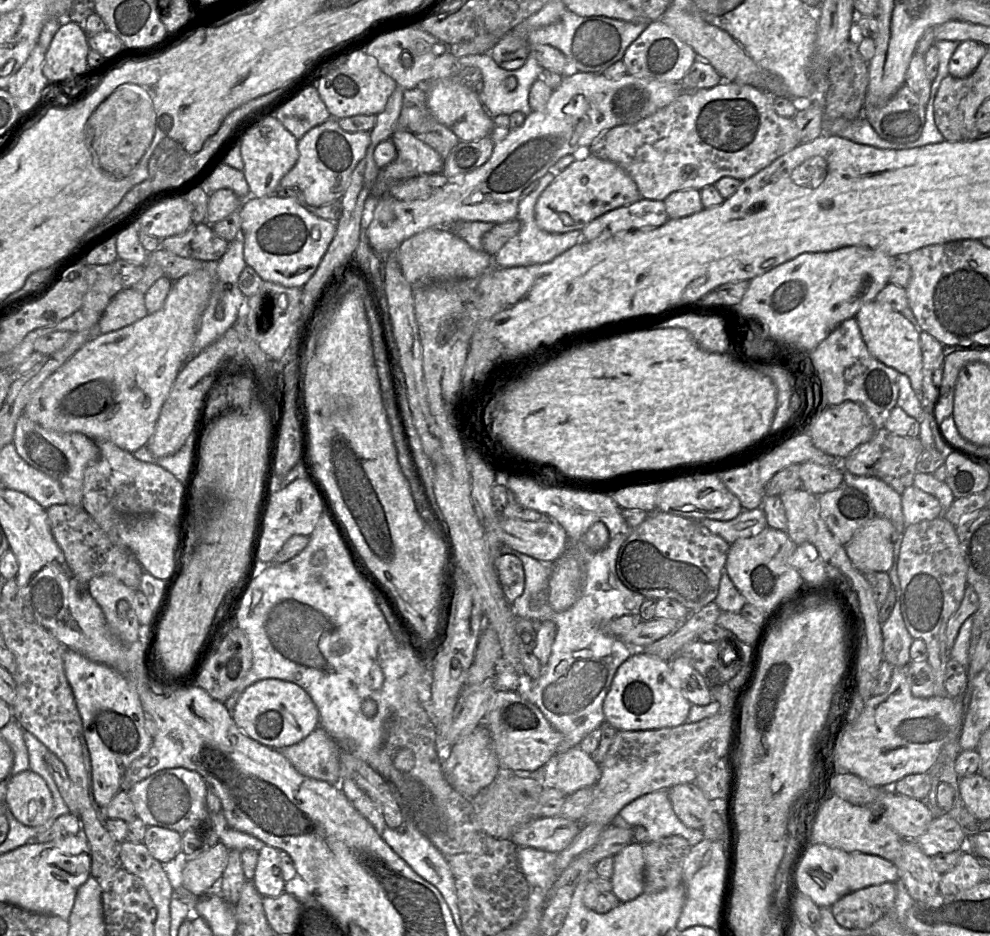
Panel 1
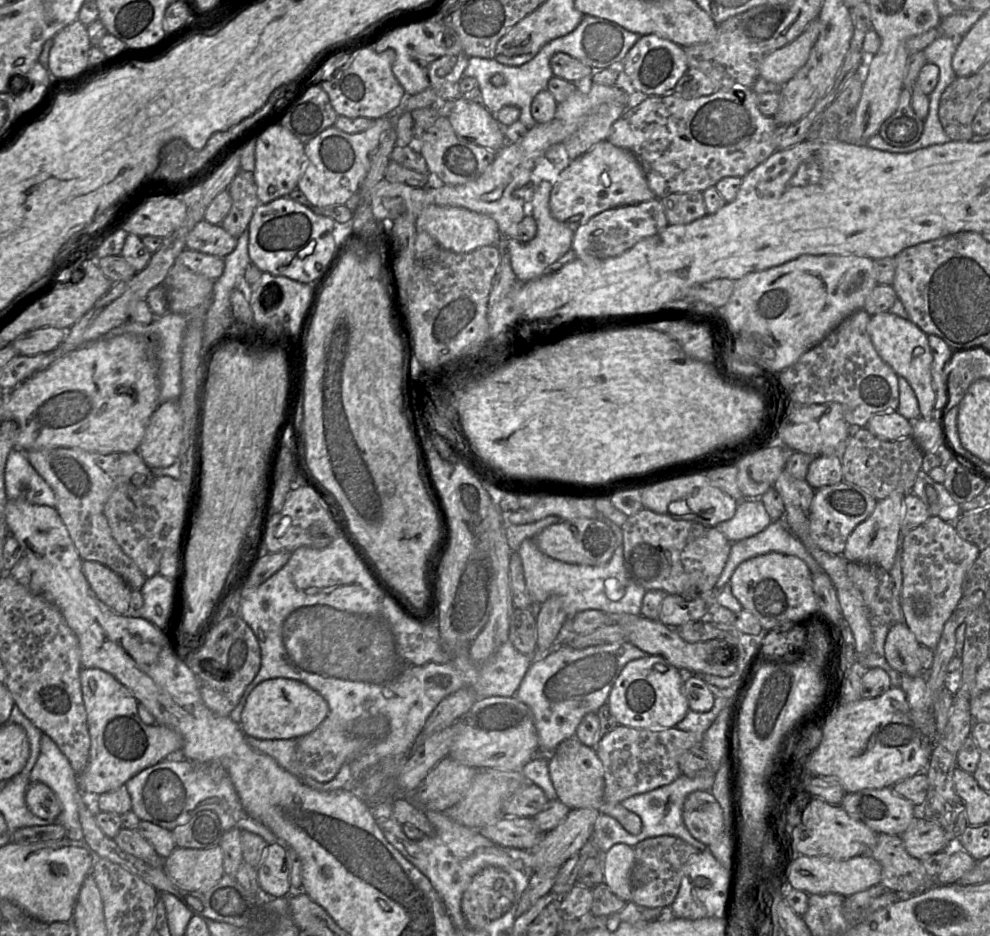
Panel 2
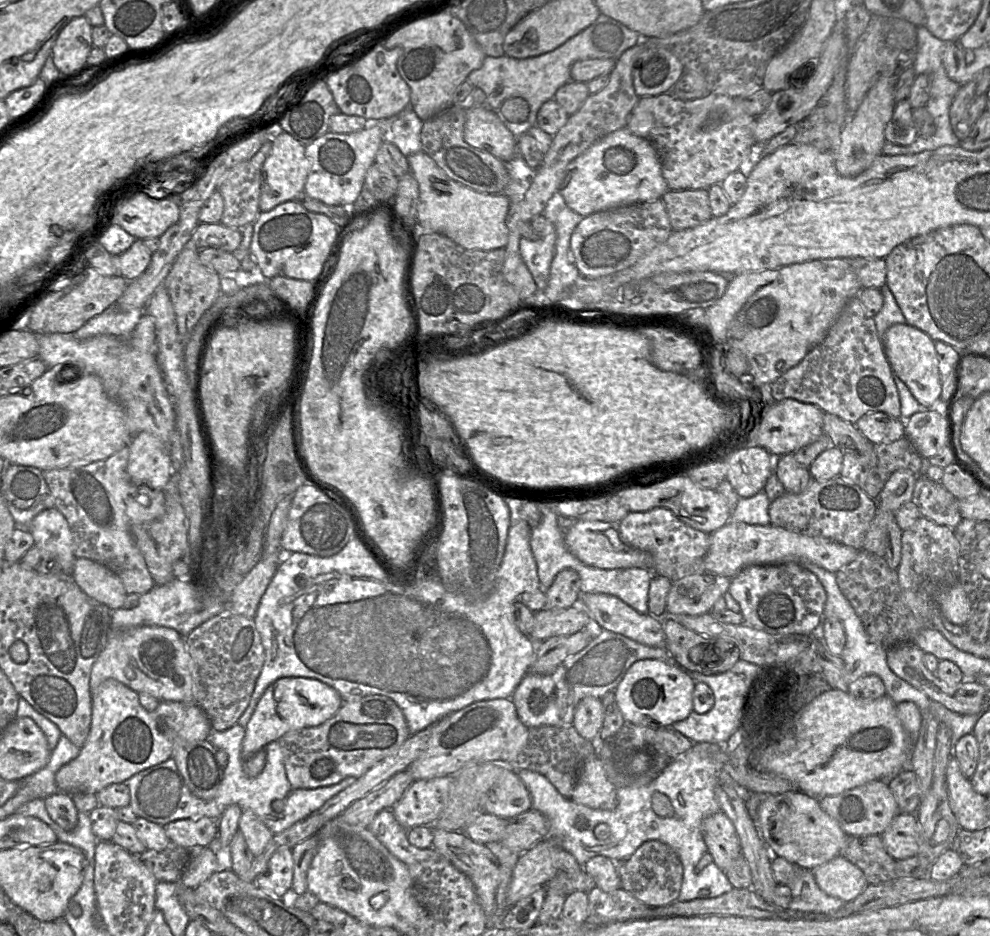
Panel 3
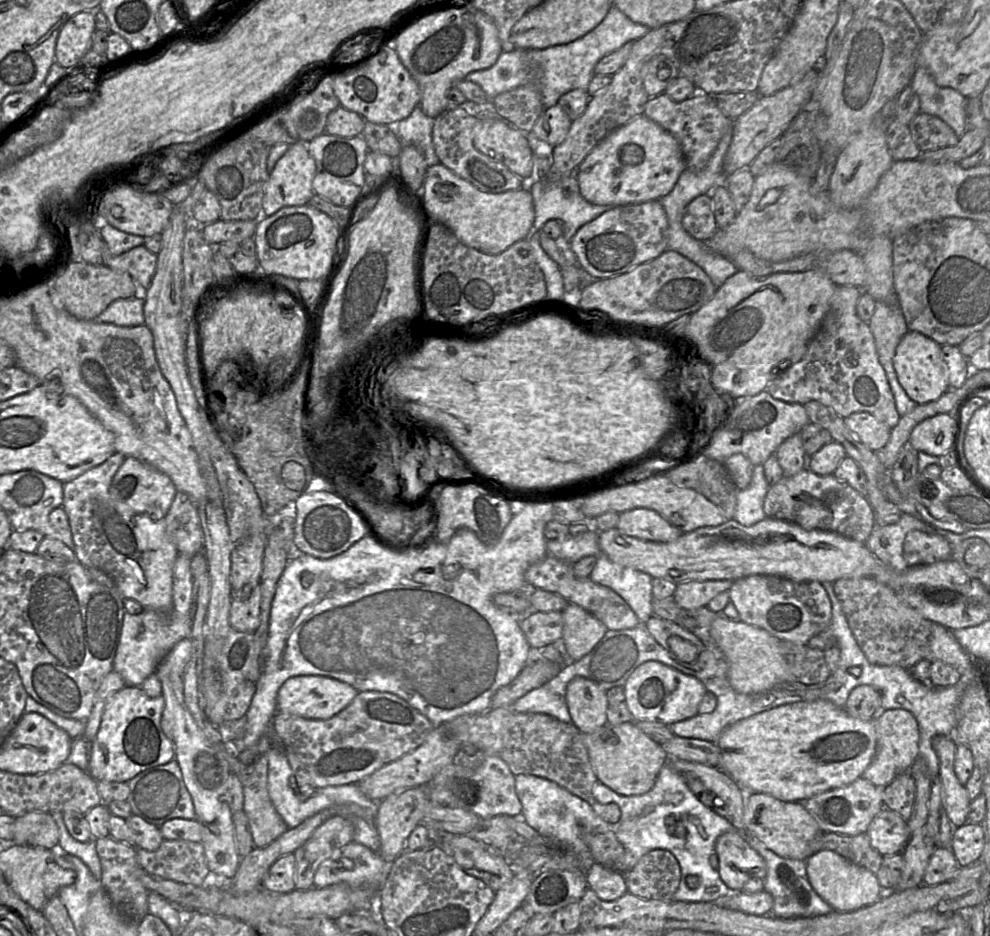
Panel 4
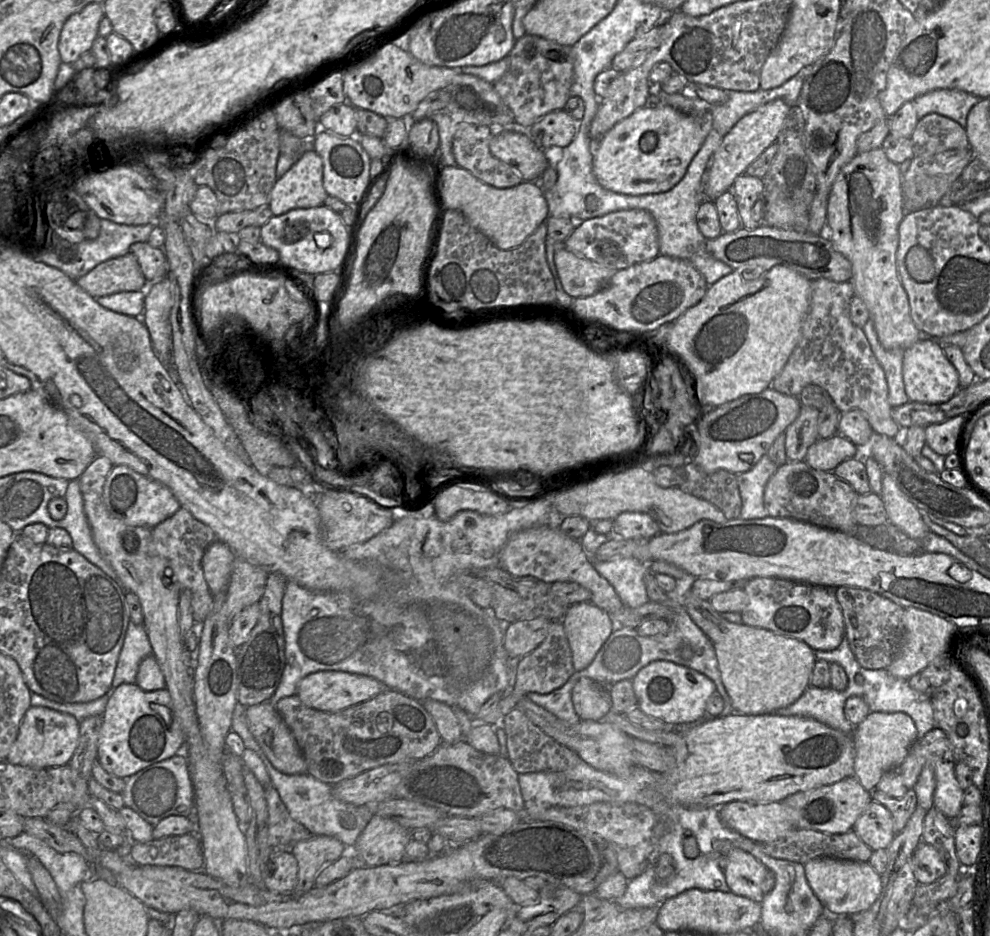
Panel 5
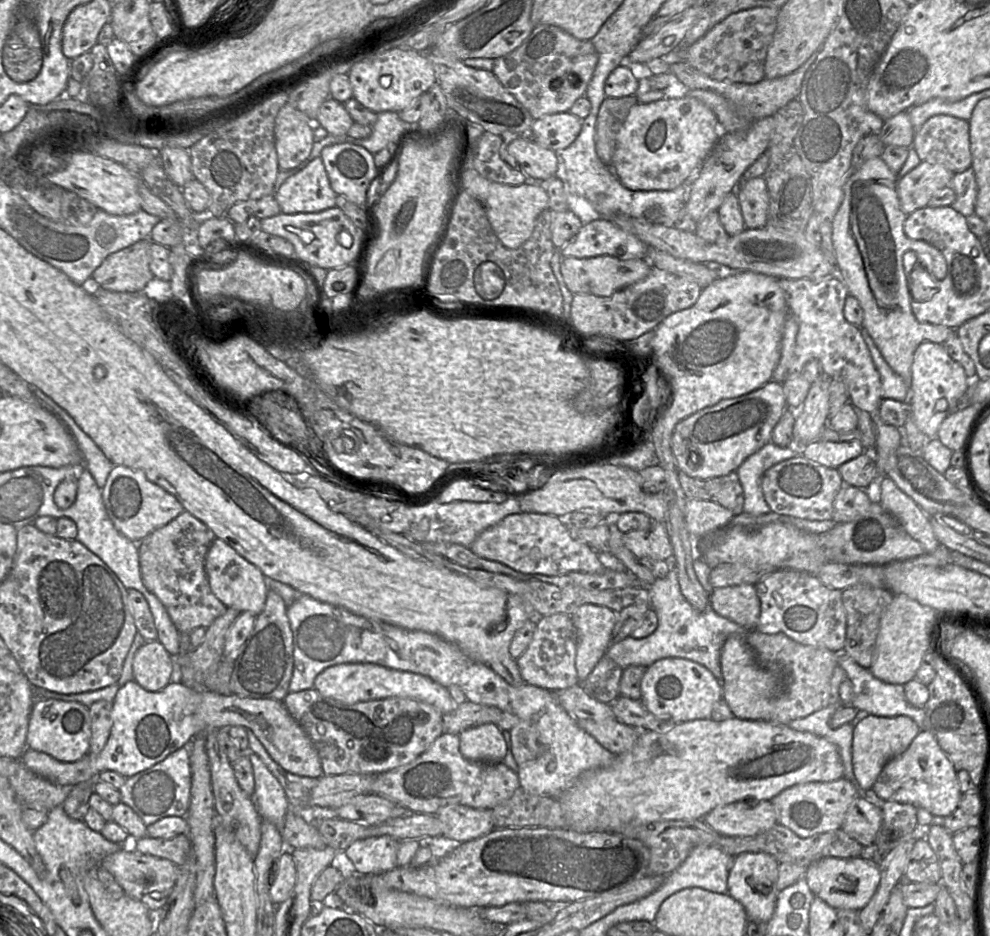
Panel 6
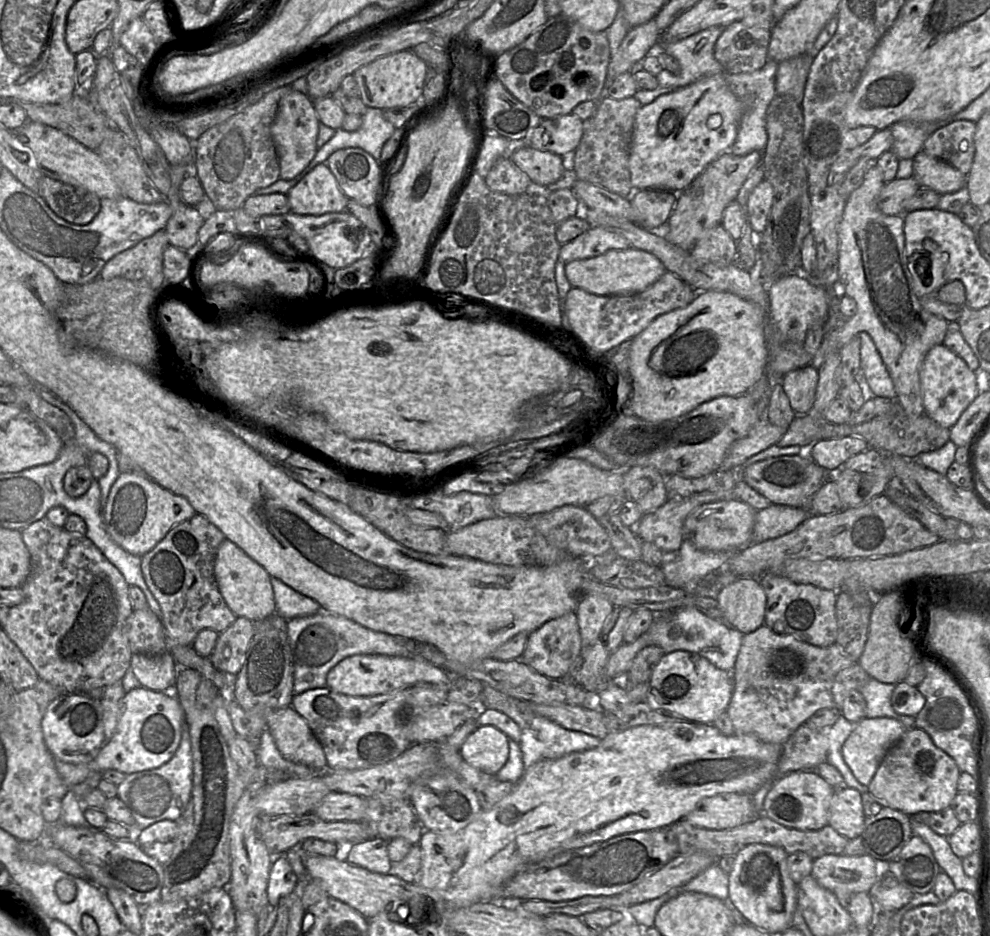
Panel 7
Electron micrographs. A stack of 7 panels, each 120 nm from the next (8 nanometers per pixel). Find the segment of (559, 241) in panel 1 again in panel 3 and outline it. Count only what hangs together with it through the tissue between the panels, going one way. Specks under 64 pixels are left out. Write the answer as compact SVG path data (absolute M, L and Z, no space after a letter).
M551 223L551 232L543 239L531 241L522 237L519 243L521 257L540 291L543 291L548 284L555 256L556 239L556 229Z

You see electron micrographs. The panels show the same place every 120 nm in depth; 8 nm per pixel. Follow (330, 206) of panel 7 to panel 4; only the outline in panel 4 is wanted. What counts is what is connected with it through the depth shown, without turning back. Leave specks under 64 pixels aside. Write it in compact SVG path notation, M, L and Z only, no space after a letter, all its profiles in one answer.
M303 140L290 145L285 154L276 162L265 184L262 200L263 214L271 216L283 207L306 205L315 194L312 182L316 174L316 164L308 152L308 143Z

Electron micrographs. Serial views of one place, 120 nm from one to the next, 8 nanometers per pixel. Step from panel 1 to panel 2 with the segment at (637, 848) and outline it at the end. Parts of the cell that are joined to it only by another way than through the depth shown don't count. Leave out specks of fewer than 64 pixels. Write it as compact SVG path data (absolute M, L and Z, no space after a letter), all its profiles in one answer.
M616 844L604 854L604 883L626 903L631 902L630 872L635 859L634 847Z

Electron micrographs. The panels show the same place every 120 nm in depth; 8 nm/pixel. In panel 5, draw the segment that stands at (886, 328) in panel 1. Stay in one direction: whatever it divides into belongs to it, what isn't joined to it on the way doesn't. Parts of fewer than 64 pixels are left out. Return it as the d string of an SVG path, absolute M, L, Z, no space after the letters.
M921 340L905 349L902 374L905 392L912 402L941 404L950 400L960 388L958 372L937 341Z

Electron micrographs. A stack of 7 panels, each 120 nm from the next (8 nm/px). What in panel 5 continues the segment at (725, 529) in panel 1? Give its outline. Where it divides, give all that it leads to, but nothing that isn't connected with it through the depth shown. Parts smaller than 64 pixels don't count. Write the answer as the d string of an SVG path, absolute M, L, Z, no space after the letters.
M766 454L750 470L736 475L741 497L739 518L751 520L769 516L764 506L764 490L777 467Z

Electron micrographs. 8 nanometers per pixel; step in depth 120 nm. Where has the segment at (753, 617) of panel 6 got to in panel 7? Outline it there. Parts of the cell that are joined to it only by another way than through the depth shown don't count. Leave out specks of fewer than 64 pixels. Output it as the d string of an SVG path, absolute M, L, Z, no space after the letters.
M738 577L717 598L724 622L744 634L764 624L767 597L757 577Z

